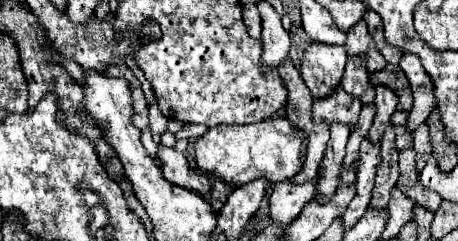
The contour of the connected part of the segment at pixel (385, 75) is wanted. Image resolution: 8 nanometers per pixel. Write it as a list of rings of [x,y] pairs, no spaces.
[[[387,64],[383,70],[379,70],[379,72],[375,72],[375,74],[371,76],[371,84],[373,84],[373,86],[377,86],[377,84],[389,86],[389,88],[399,96],[397,110],[405,110],[405,112],[411,110],[411,106],[413,106],[413,96],[411,96],[409,80],[407,80],[405,72],[403,72],[399,66]]]

